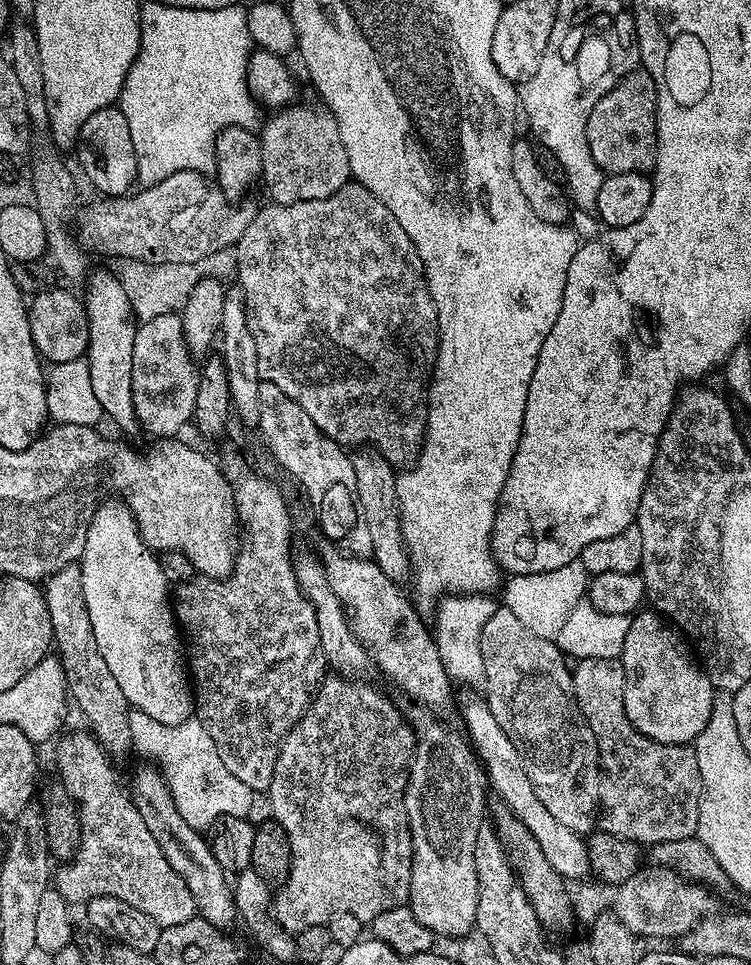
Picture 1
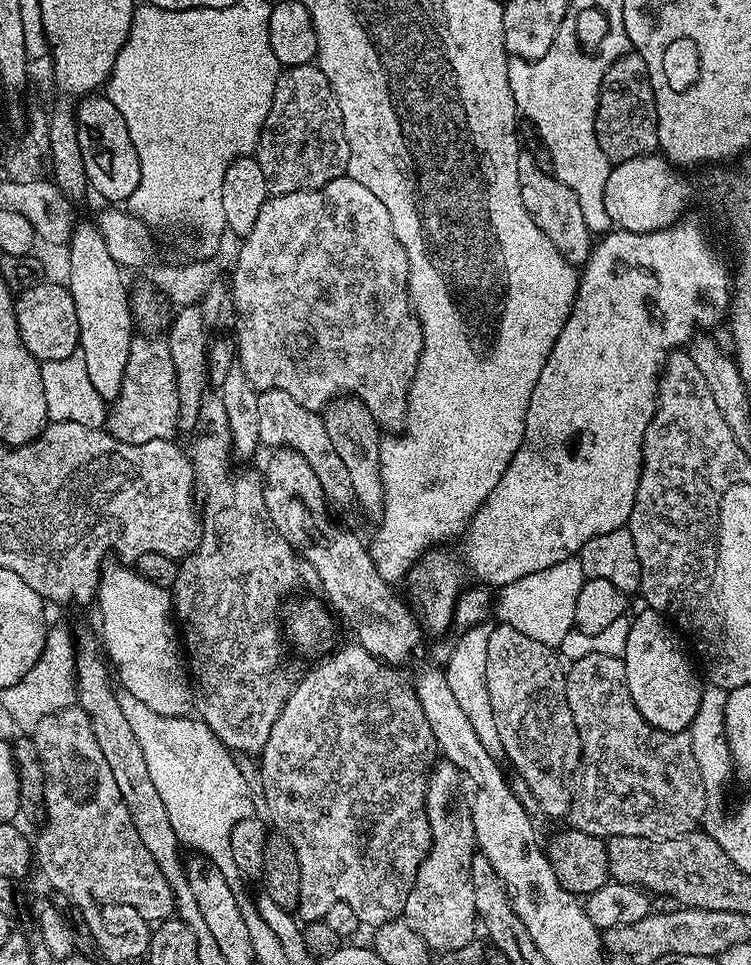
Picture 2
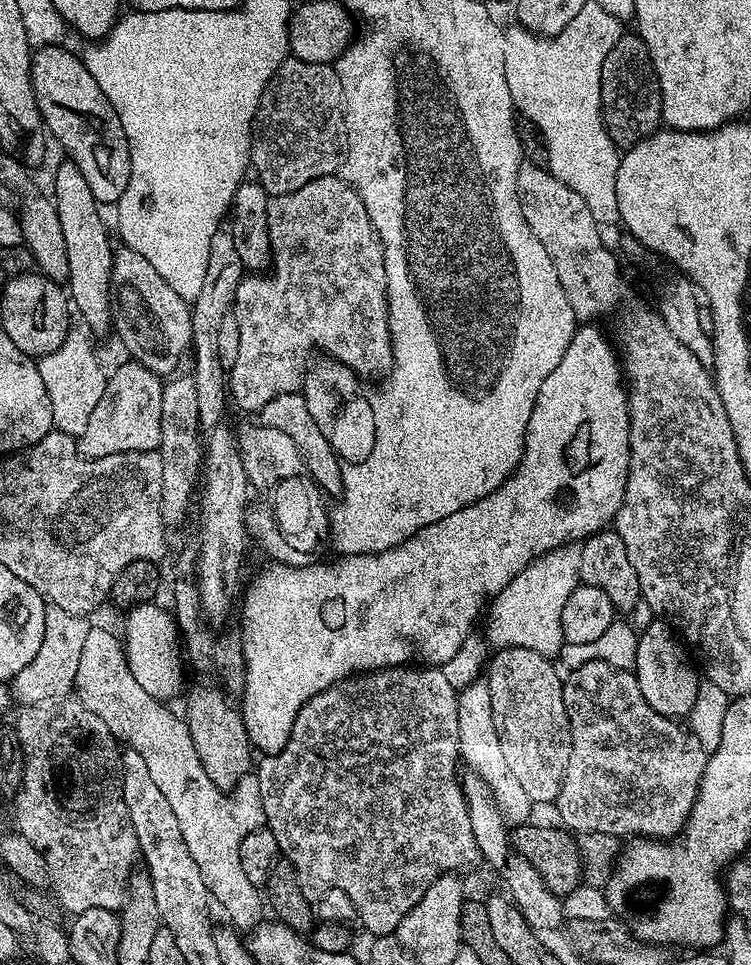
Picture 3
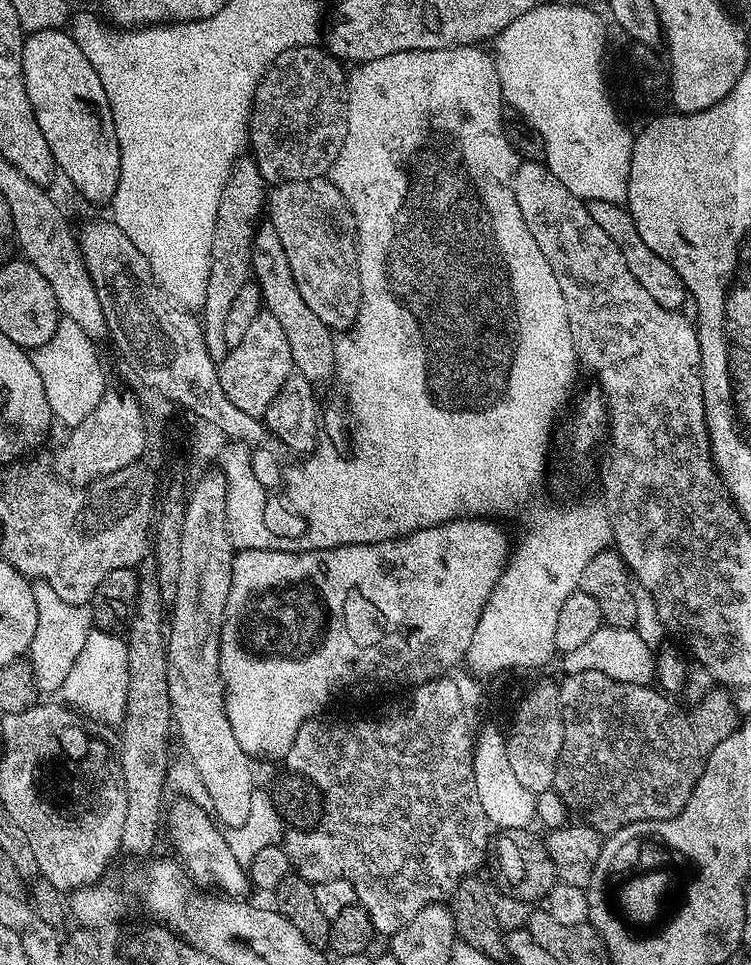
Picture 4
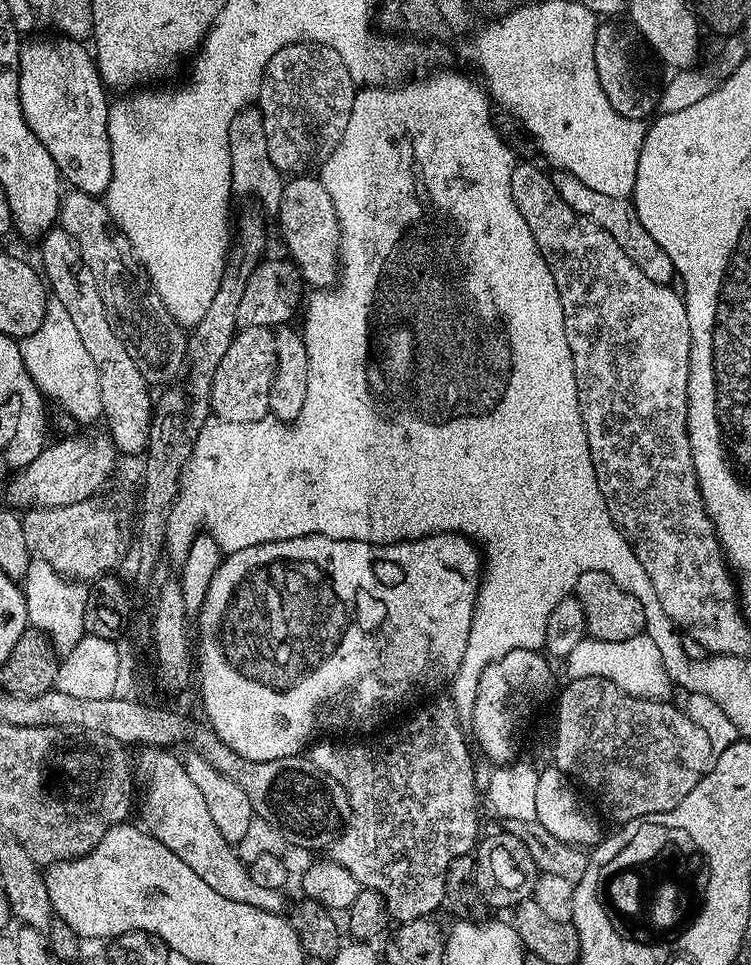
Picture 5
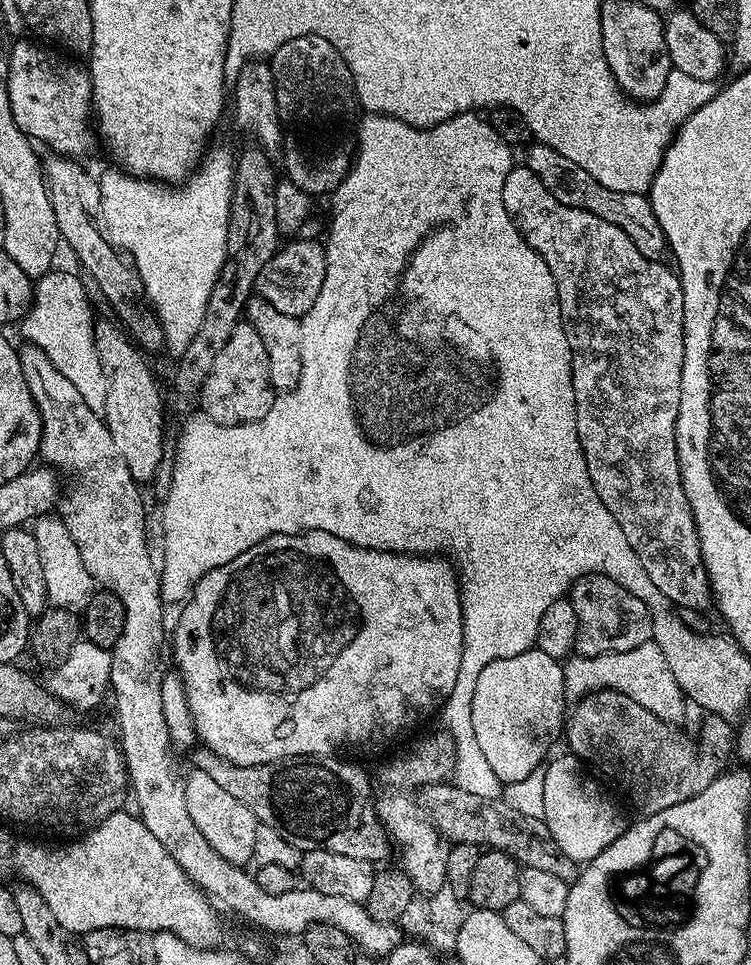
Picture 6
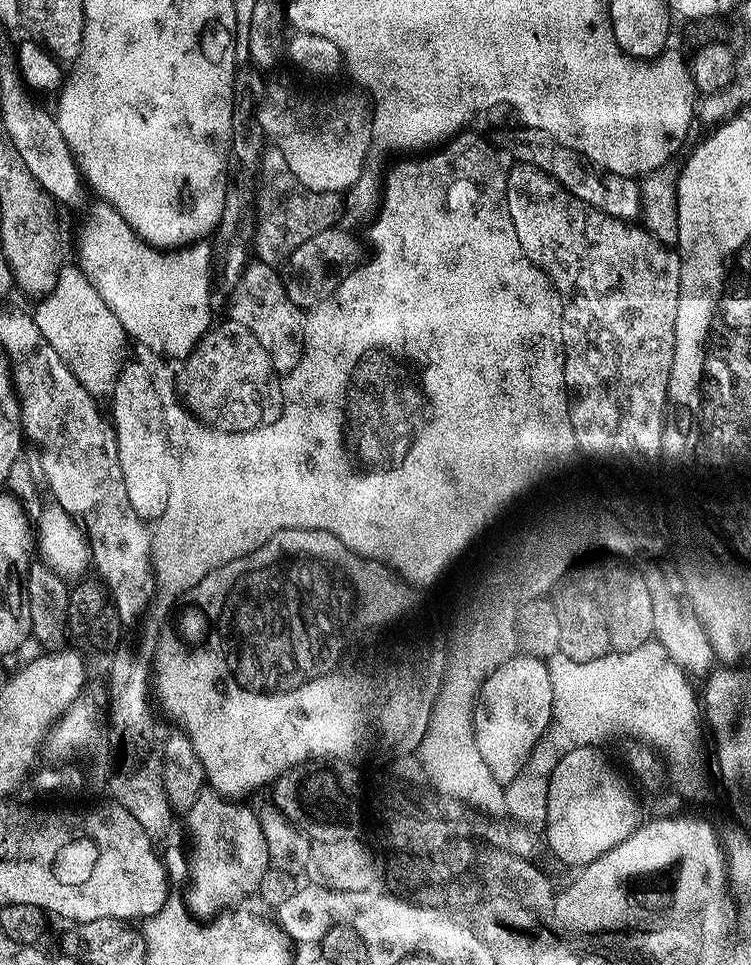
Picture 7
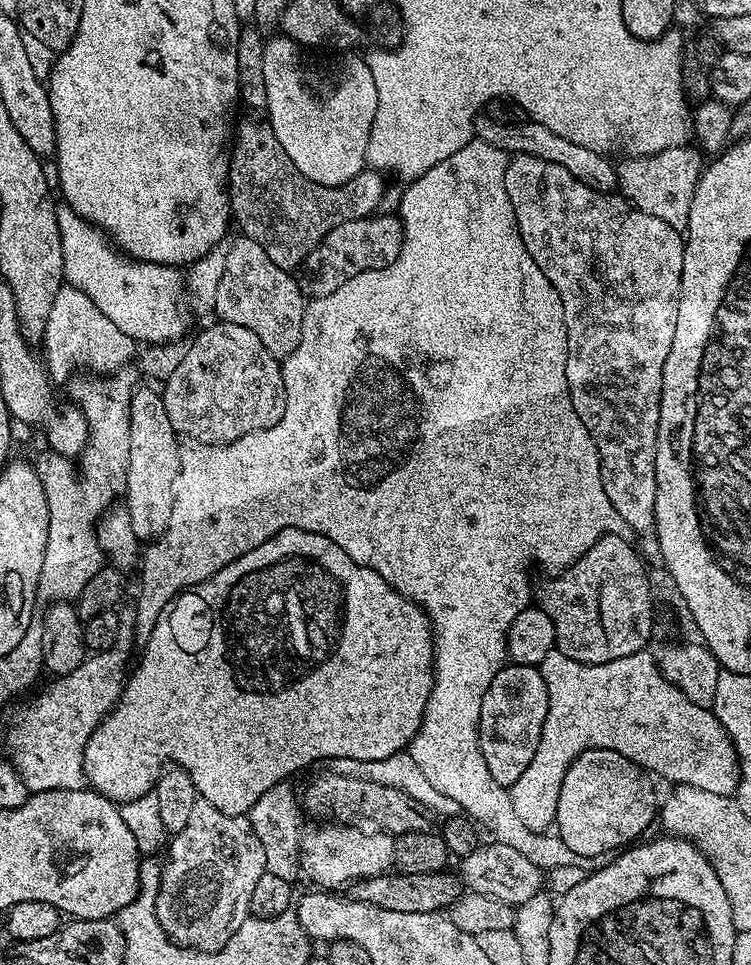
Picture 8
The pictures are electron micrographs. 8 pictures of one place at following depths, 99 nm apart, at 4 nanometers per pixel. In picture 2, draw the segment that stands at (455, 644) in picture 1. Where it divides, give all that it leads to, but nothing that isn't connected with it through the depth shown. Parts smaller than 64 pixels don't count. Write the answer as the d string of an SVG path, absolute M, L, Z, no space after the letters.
M485 622L473 628L463 629L459 633L460 641L452 648L448 656L448 668L443 669L446 682L458 706L466 714L470 726L474 726L474 734L478 734L478 742L489 754L497 758L504 756L502 738L498 738L498 725L494 723L494 710L490 706L490 690L486 690L486 646L490 646L490 634L493 625Z

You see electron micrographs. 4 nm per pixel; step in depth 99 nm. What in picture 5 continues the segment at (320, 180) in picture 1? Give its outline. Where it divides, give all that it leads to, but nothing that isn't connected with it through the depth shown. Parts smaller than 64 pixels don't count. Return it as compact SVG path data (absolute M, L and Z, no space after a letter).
M291 44L282 50L278 50L274 54L274 58L270 58L270 62L264 71L264 77L260 83L260 94L258 97L258 107L260 117L262 118L262 130L266 130L266 148L270 150L270 160L274 162L274 166L281 174L300 174L311 164L316 166L323 165L325 158L329 156L333 150L342 142L342 134L348 129L350 122L350 110L354 106L354 98L356 97L358 86L350 78L350 70L346 70L346 62L342 62L342 58L338 58L338 50L330 50L330 46L322 46L321 44Z

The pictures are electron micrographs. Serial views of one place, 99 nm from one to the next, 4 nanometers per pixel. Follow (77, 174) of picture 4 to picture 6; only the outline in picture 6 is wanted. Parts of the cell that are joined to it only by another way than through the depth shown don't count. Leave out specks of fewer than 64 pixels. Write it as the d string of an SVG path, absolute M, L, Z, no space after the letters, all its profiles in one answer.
M20 40L17 43L15 41L9 49L7 92L10 94L11 113L14 114L14 120L18 123L21 133L29 139L50 146L50 150L57 155L82 158L92 144L92 132L94 136L94 128L90 123L93 109L92 80L81 63L78 65L70 61L73 59L43 45L37 45Z

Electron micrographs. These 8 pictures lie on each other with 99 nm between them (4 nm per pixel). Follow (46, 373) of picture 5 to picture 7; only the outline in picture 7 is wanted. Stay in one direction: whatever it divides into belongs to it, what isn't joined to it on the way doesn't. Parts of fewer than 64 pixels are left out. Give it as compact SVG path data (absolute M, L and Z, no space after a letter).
M65 263L54 282L54 290L39 297L37 304L40 305L34 308L34 315L38 322L38 330L42 330L46 342L50 342L50 346L54 346L54 350L62 358L64 365L74 373L78 382L82 382L82 386L89 394L97 398L111 397L112 388L120 376L120 369L126 364L124 351L127 350L128 344L130 345L130 337L118 322L118 318L114 318L110 306L106 306L106 302L102 302L98 290L94 290L94 286L88 281L86 274L75 263Z

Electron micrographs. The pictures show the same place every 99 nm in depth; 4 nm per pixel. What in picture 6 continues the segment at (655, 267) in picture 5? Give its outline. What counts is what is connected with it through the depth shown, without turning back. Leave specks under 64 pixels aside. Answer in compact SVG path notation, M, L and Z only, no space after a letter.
M532 142L529 146L526 167L538 178L538 182L542 182L542 186L546 186L546 190L550 190L550 194L554 194L554 198L558 198L558 202L581 208L590 214L598 214L602 222L611 222L613 226L618 226L618 230L622 230L622 234L626 234L626 238L630 238L630 242L638 246L638 254L648 260L660 260L663 252L665 255L666 241L662 226L658 226L658 218L654 218L652 203L645 193L610 190L602 186L602 182L590 178L590 174L582 170L582 166L574 166L570 158L562 158L558 150L539 142Z

